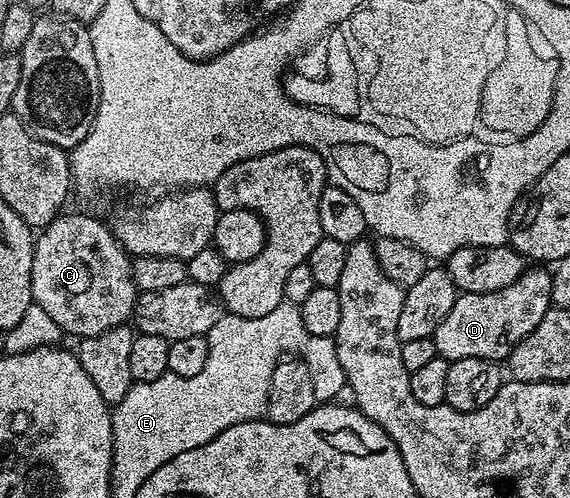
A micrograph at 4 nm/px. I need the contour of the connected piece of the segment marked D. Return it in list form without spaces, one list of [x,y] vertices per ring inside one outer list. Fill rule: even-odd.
[[[527,268],[520,278],[513,280],[513,284],[497,288],[497,292],[460,293],[453,308],[449,308],[449,316],[445,316],[445,320],[441,320],[435,329],[436,355],[449,363],[470,358],[502,363],[511,355],[515,345],[529,336],[537,324],[541,324],[545,312],[553,308],[552,277],[550,269]]]

